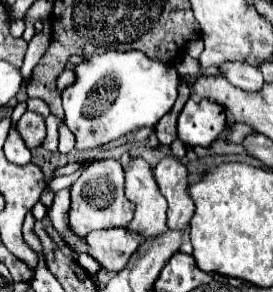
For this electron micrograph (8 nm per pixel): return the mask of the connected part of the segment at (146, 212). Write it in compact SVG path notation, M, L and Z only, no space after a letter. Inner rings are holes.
M133 158L125 166L125 196L137 206L135 218L127 226L131 232L151 238L167 230L167 202L143 158Z

